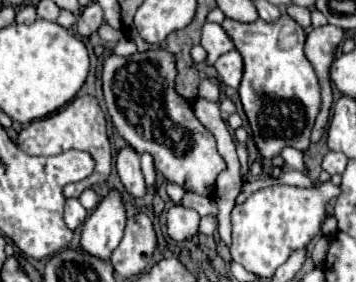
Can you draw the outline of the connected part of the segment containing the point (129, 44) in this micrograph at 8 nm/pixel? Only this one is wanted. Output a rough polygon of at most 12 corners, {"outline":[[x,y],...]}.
{"outline":[[123,38],[113,48],[117,56],[137,52],[133,40]]}

